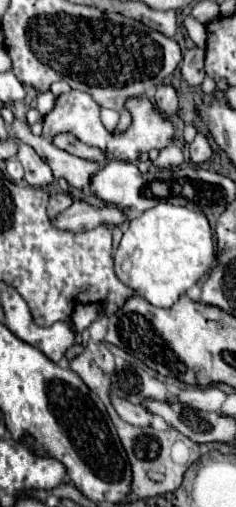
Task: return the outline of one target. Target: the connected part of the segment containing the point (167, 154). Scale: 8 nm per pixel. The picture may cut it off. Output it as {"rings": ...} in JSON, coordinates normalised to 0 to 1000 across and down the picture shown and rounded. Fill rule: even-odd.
{"rings":[[[712,286],[703,294],[678,298],[678,306],[644,318],[661,329],[754,329],[780,321],[780,310],[771,310],[771,298],[746,290],[746,286]]]}

